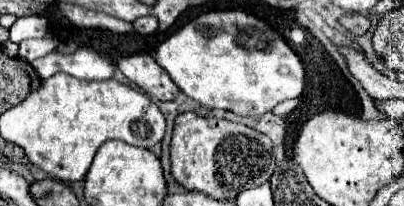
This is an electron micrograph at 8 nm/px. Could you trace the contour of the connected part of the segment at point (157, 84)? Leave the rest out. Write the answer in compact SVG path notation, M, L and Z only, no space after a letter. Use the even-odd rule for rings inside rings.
M132 54L116 62L120 72L154 100L168 102L178 96L178 86L170 80L168 72L158 66L150 54Z

